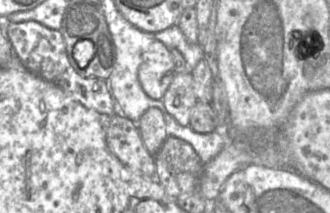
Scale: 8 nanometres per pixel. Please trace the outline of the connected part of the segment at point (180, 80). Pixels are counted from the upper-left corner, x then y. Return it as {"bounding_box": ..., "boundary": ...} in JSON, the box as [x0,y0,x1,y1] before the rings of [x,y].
{"bounding_box":[162,73,198,126],"boundary":[[[176,73],[162,102],[167,112],[182,126],[189,126],[191,113],[198,100],[191,73]]]}

